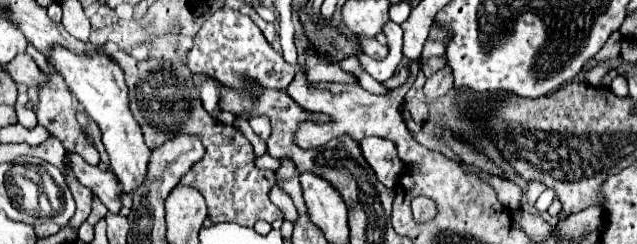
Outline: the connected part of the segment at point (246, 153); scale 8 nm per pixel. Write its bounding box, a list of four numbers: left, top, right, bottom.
[112,50,284,226]

